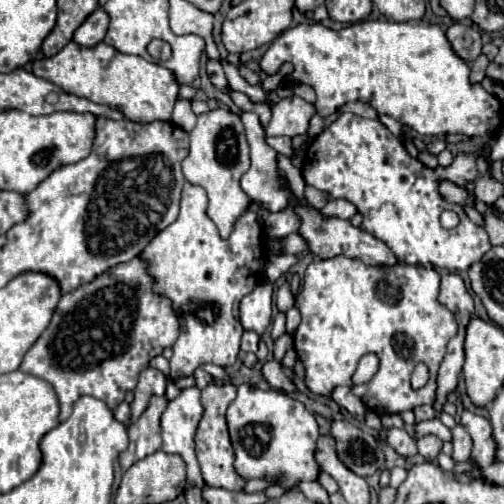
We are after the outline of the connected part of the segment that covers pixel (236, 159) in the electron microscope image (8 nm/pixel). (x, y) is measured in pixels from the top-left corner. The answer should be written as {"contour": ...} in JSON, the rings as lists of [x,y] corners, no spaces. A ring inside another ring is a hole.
{"contour":[[[210,110],[198,116],[196,128],[190,132],[190,154],[182,160],[182,172],[190,184],[198,184],[208,192],[206,214],[218,226],[220,236],[226,238],[242,212],[250,210],[250,196],[242,192],[240,178],[250,168],[250,148],[244,136],[244,126],[238,114],[230,110]]]}

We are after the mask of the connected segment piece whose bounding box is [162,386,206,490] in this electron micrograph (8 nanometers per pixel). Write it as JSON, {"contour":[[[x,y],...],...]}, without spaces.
{"contour":[[[192,386],[180,392],[178,398],[168,402],[168,408],[162,414],[162,450],[168,454],[180,454],[188,466],[186,490],[204,488],[200,466],[194,452],[194,434],[202,418],[200,388]]]}

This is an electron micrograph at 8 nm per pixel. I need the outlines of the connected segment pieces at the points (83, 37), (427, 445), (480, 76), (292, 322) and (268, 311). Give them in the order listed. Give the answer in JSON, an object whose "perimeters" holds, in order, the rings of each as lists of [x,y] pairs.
{"perimeters":[[[[96,8],[84,22],[82,26],[74,32],[74,42],[78,42],[80,46],[96,46],[98,42],[102,42],[102,38],[106,36],[106,30],[108,30],[108,24],[110,24],[110,16],[102,10],[102,8]]],[[[422,436],[418,438],[418,454],[424,460],[436,460],[436,456],[442,452],[442,440],[438,436]]],[[[484,54],[472,64],[472,68],[470,68],[470,82],[472,82],[472,84],[480,84],[480,82],[486,78],[486,68],[488,68],[488,64],[490,64],[490,60],[488,60]]],[[[292,306],[288,312],[286,312],[286,332],[290,334],[290,336],[294,336],[294,332],[296,332],[296,328],[298,328],[298,324],[300,324],[300,312],[298,312],[298,308],[296,306]]],[[[260,282],[240,302],[240,322],[246,330],[262,334],[272,318],[272,284]]]]}

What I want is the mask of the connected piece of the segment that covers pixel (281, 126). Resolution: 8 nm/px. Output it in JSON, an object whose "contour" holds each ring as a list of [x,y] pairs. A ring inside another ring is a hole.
{"contour":[[[292,96],[284,98],[272,106],[272,120],[266,126],[268,136],[298,136],[306,134],[310,118],[316,114],[314,104]]]}

